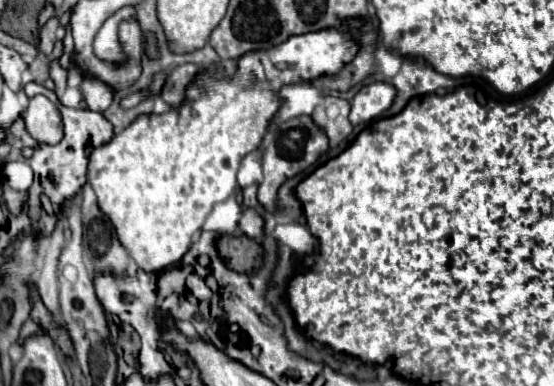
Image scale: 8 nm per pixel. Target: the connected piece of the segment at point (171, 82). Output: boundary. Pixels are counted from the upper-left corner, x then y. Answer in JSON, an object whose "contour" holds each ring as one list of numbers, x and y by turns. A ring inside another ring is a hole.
{"contour":[[187,63,187,65,177,65,169,71,165,83,163,83,163,89,161,89,161,99,167,103,167,105,181,105,183,99,185,99,185,87,191,83,191,79,195,77,197,73,197,65,193,63]]}

